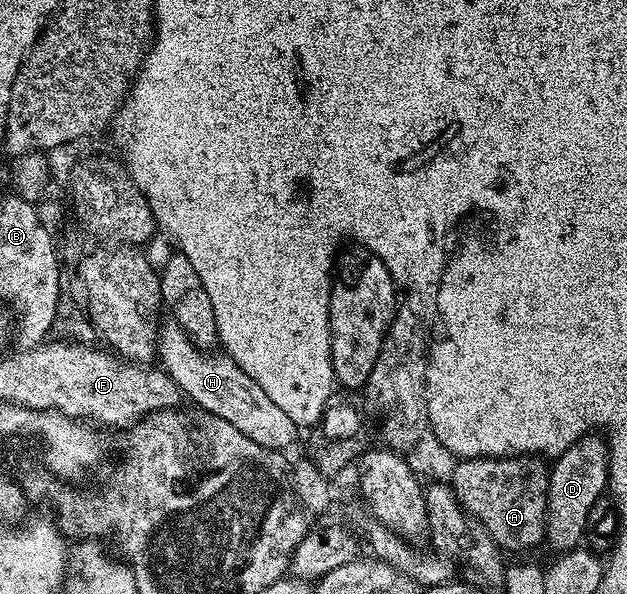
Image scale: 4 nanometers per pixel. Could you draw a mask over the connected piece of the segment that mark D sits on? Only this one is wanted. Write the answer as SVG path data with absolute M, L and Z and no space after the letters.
M589 434L574 442L570 450L555 457L548 474L548 527L546 540L553 544L557 553L571 552L573 548L581 547L585 543L584 531L586 518L590 514L590 506L598 502L600 496L605 495L610 484L610 461L608 458L608 442L603 435Z

